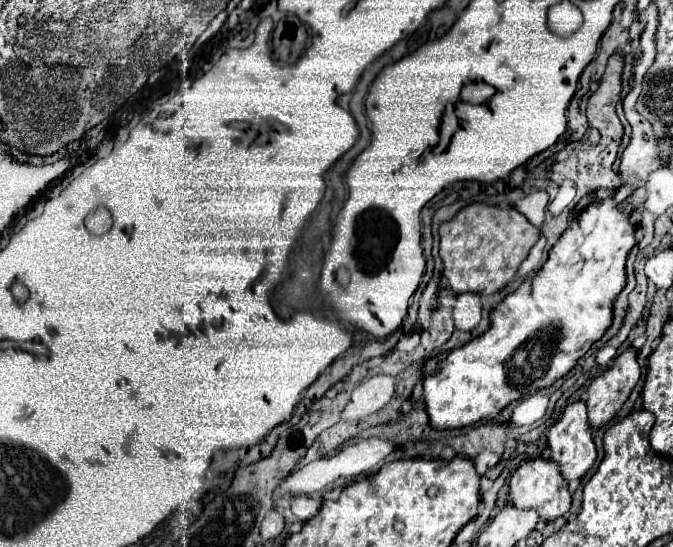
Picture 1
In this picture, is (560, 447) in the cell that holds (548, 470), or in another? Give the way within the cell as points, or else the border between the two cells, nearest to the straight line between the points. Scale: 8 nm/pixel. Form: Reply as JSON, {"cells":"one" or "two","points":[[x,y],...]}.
{"cells":"two","points":[[548,455],[551,460],[554,460],[560,466],[561,474],[568,483]]}

